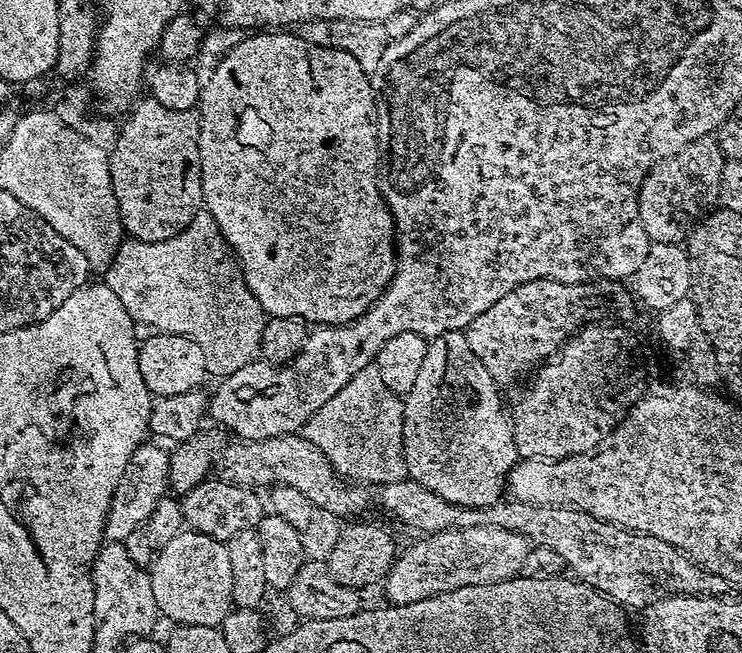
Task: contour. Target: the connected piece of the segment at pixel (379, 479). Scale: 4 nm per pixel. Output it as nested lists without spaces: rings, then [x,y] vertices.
[[[374,366],[358,374],[308,419],[306,438],[332,463],[341,476],[361,484],[389,484],[408,476],[404,461],[406,424],[401,399],[382,382]]]

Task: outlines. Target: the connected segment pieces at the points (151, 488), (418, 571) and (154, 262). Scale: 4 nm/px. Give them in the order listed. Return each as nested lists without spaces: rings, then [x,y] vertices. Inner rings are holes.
[[[154,442],[142,443],[134,450],[106,509],[108,521],[104,524],[105,541],[122,542],[130,538],[130,534],[141,531],[147,525],[148,519],[154,514],[154,506],[158,506],[158,502],[165,499],[169,491],[168,457],[169,453]]]
[[[471,528],[417,540],[420,541],[409,546],[406,558],[395,565],[382,585],[382,591],[388,595],[387,603],[397,608],[468,586],[490,586],[512,580],[520,575],[530,547],[526,538],[497,528]]]
[[[200,211],[194,222],[182,230],[182,234],[168,238],[166,242],[147,244],[129,239],[122,243],[117,250],[115,263],[107,268],[106,283],[110,290],[114,290],[114,294],[118,294],[118,302],[126,306],[137,325],[145,324],[152,328],[148,330],[184,336],[196,342],[206,356],[206,366],[213,377],[216,375],[216,378],[223,378],[234,374],[257,359],[266,317],[256,299],[248,293],[236,257],[225,244],[218,224],[208,211]]]

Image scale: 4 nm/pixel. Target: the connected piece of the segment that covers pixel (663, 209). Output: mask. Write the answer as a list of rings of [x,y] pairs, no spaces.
[[[705,138],[695,140],[690,146],[684,147],[678,155],[661,161],[655,168],[649,169],[647,178],[643,180],[643,186],[640,188],[639,214],[642,216],[643,229],[646,230],[651,243],[680,244],[688,238],[695,224],[719,199],[722,170],[725,163],[726,157],[719,141],[714,138]]]

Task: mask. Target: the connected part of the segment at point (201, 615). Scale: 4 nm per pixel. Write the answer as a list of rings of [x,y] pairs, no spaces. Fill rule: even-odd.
[[[191,530],[181,531],[172,544],[166,545],[154,564],[154,587],[160,616],[169,616],[188,630],[216,628],[230,615],[232,575],[230,554],[221,541],[212,540]]]

